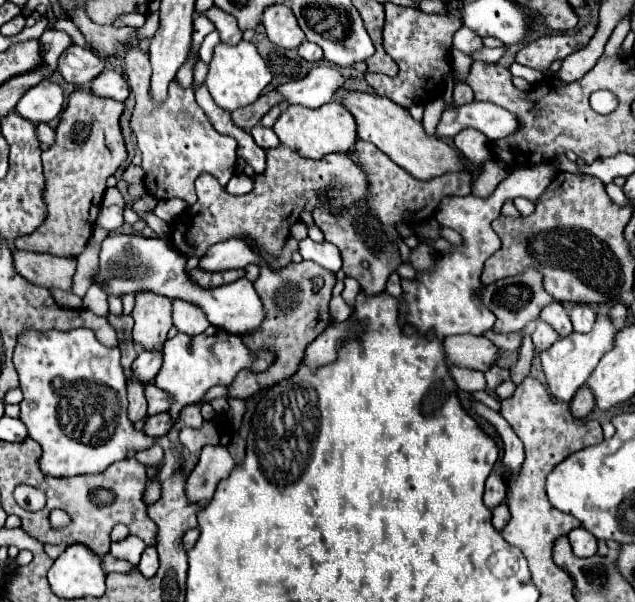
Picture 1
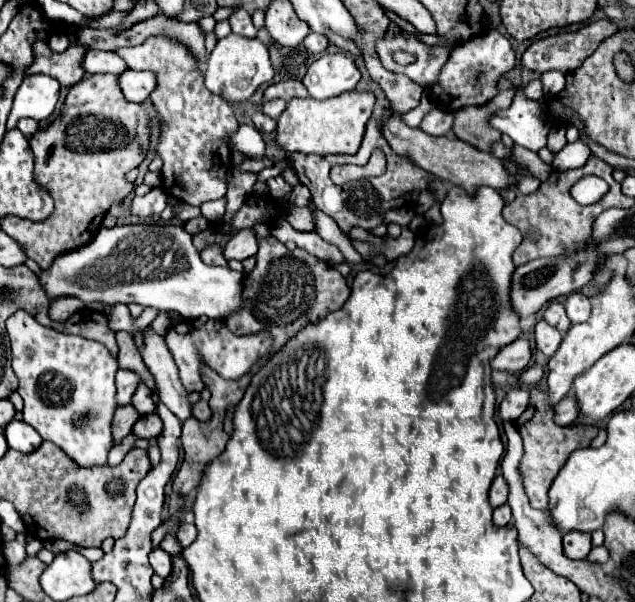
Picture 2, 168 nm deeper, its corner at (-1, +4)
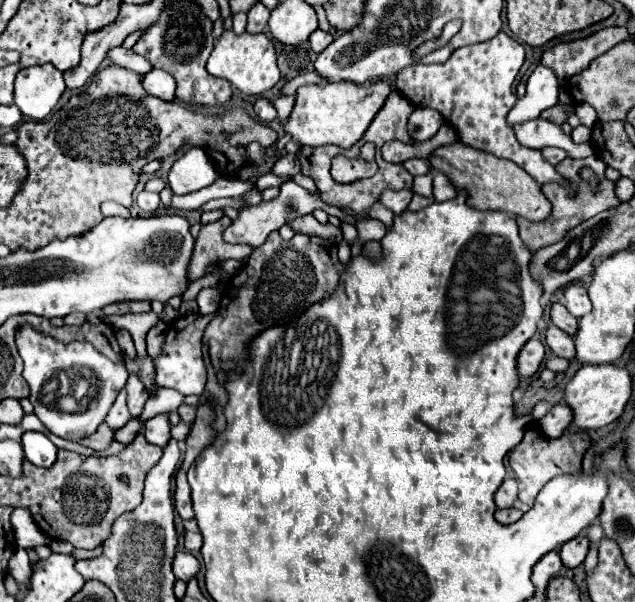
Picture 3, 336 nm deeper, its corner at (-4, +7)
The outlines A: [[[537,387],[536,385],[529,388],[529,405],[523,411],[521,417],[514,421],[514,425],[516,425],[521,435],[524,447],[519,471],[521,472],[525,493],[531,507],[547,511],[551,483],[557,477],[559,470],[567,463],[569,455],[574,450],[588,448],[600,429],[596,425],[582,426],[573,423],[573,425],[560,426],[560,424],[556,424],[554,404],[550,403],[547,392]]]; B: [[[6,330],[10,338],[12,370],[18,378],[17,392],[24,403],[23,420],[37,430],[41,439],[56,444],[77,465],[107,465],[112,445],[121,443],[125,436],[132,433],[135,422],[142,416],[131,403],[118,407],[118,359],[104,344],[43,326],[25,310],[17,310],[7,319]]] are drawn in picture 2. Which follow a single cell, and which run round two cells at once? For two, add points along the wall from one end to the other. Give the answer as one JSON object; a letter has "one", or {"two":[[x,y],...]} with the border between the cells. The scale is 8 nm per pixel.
{"A":"one","B":{"two":[[117,406],[111,421],[114,444]]}}

